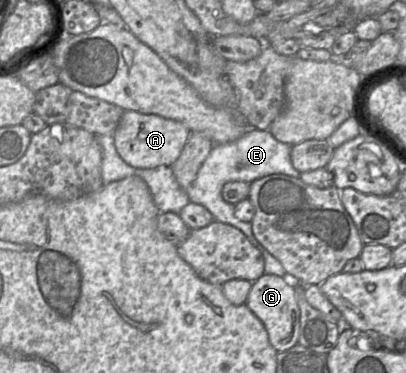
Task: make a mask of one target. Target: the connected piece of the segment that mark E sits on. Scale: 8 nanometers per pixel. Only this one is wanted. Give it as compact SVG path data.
M256 128L249 130L237 140L224 144L215 144L199 169L196 179L186 191L189 201L200 204L208 209L213 215L214 220L229 224L246 235L251 244L261 252L264 258L264 274L280 277L286 275L282 264L255 238L251 222L243 222L235 217L234 205L223 199L221 191L223 186L230 181L251 183L256 179L272 174L284 174L295 178L300 177L300 172L293 167L291 162L291 147L292 145L276 140L269 130Z

